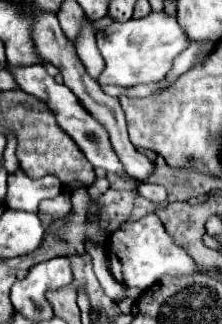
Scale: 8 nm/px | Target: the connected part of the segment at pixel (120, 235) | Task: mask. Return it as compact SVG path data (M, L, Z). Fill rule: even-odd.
M148 214L136 222L132 220L122 220L120 226L110 232L108 242L106 242L106 256L110 262L110 274L114 276L116 282L122 286L136 286L136 288L148 288L156 284L164 274L170 276L184 276L198 272L196 264L184 250L180 250L172 238L168 238L160 218L156 214Z

